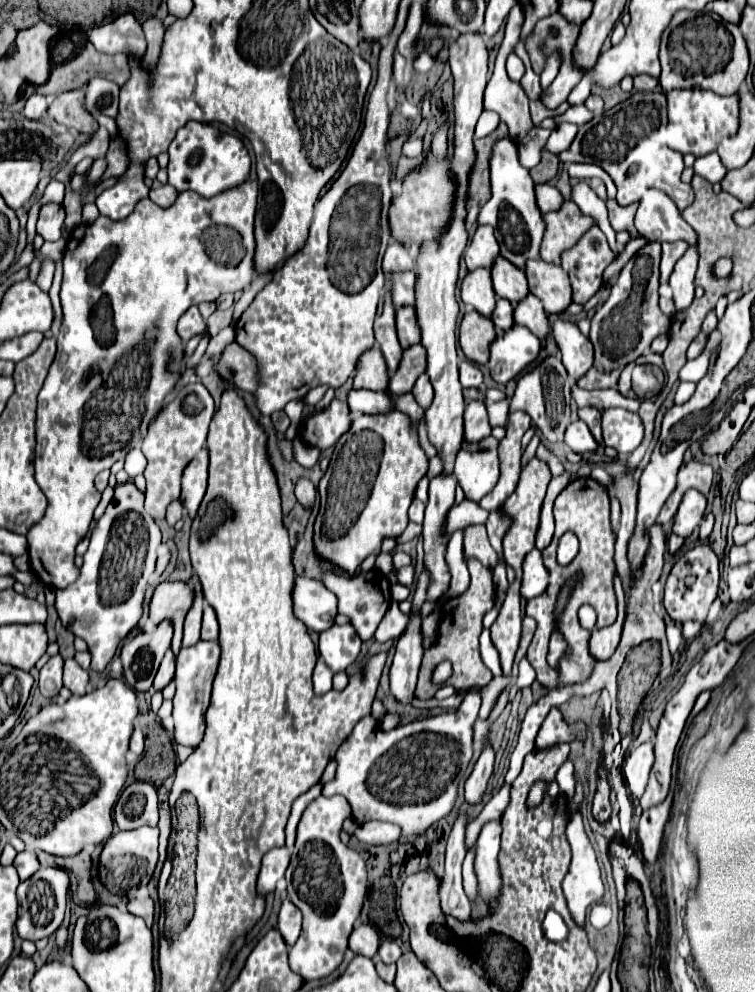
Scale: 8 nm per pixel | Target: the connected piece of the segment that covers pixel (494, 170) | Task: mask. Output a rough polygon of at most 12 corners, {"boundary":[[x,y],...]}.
{"boundary":[[512,139],[490,159],[492,225],[500,255],[524,269],[540,259],[546,223]]}

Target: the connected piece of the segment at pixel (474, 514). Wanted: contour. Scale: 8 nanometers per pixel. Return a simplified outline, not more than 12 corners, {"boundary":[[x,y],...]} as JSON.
{"boundary":[[464,499],[446,518],[446,529],[485,524],[489,512]]}

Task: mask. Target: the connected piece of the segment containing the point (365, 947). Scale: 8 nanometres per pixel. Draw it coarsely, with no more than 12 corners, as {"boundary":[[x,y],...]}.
{"boundary":[[360,925],[350,937],[356,955],[376,957],[380,935],[370,925]]}

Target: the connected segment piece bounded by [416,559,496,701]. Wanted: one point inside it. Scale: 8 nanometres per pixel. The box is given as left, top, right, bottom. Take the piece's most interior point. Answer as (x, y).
(461, 625)

